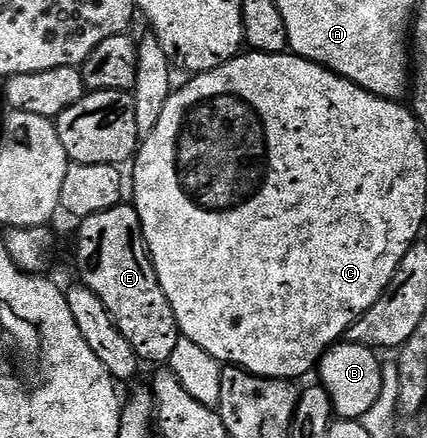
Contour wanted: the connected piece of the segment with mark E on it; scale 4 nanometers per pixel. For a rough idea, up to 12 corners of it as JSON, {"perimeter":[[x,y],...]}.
{"perimeter":[[137,209],[77,226],[77,278],[143,364],[169,364],[178,322]]}

